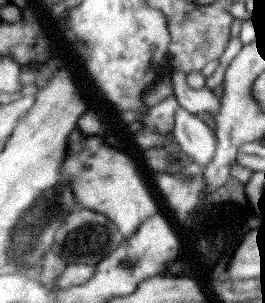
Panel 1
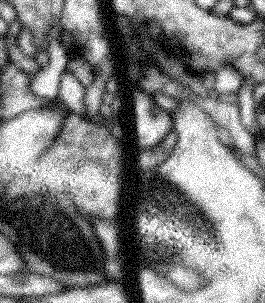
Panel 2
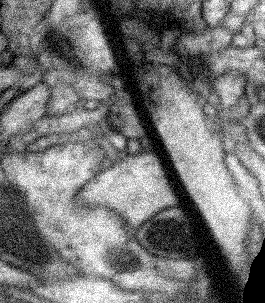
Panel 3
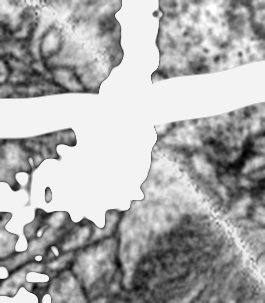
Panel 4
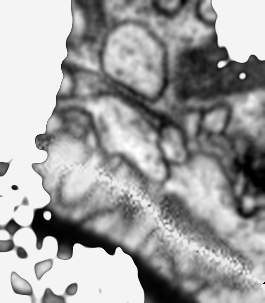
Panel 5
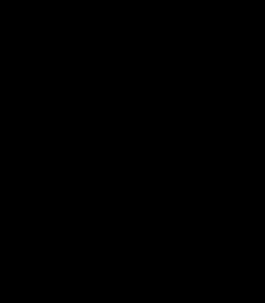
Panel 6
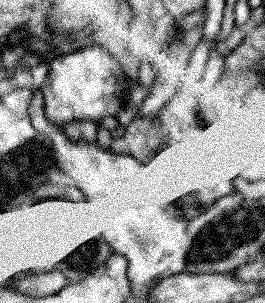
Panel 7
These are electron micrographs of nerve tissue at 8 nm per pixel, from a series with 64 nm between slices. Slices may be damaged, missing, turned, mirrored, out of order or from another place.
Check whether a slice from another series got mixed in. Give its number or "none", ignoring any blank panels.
4

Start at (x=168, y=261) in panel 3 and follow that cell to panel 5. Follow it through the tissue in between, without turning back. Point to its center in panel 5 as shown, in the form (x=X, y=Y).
(x=218, y=302)

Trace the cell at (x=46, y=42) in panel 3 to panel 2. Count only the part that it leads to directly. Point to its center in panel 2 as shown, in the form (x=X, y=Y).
(x=40, y=11)

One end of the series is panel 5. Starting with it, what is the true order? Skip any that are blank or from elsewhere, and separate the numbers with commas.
5, 7, 2, 1, 3

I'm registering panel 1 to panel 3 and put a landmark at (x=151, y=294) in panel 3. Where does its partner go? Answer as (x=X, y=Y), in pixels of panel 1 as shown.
(x=104, y=298)

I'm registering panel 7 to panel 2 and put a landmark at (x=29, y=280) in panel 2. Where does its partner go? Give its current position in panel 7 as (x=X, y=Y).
(x=247, y=269)

